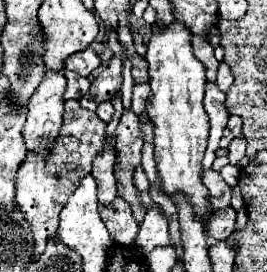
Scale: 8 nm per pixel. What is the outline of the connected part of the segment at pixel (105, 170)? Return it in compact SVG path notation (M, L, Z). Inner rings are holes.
M106 133L106 147L102 149L102 153L98 153L98 159L94 159L94 167L92 167L92 175L98 183L98 201L104 205L112 203L118 197L116 177L114 177L114 157L116 155Z

